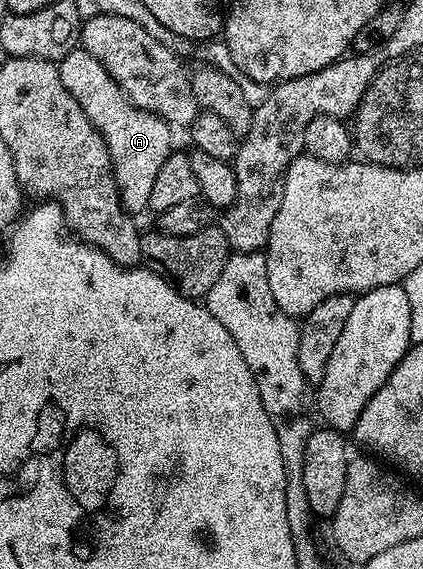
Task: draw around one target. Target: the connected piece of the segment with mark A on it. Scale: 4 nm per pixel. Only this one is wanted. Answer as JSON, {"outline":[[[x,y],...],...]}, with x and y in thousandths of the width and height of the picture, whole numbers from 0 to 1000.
{"outline":[[[196,84],[165,90],[154,102],[142,104],[137,114],[147,148],[156,148],[156,162],[165,162],[165,169],[175,169],[175,176],[184,176],[184,183],[203,197],[213,218],[222,218],[222,225],[251,246],[255,265],[265,276],[265,293],[274,304],[274,329],[284,339],[284,357],[312,380],[329,378],[329,369],[348,371],[355,336],[364,330],[364,315],[374,311],[374,302],[381,299],[392,274],[402,274],[411,267],[409,223],[381,211],[371,200],[357,200],[319,186],[288,162],[288,155],[279,155],[279,148],[265,139],[260,127],[251,127],[246,114],[232,105],[222,105],[222,98],[213,98],[213,91],[203,91]]]}

